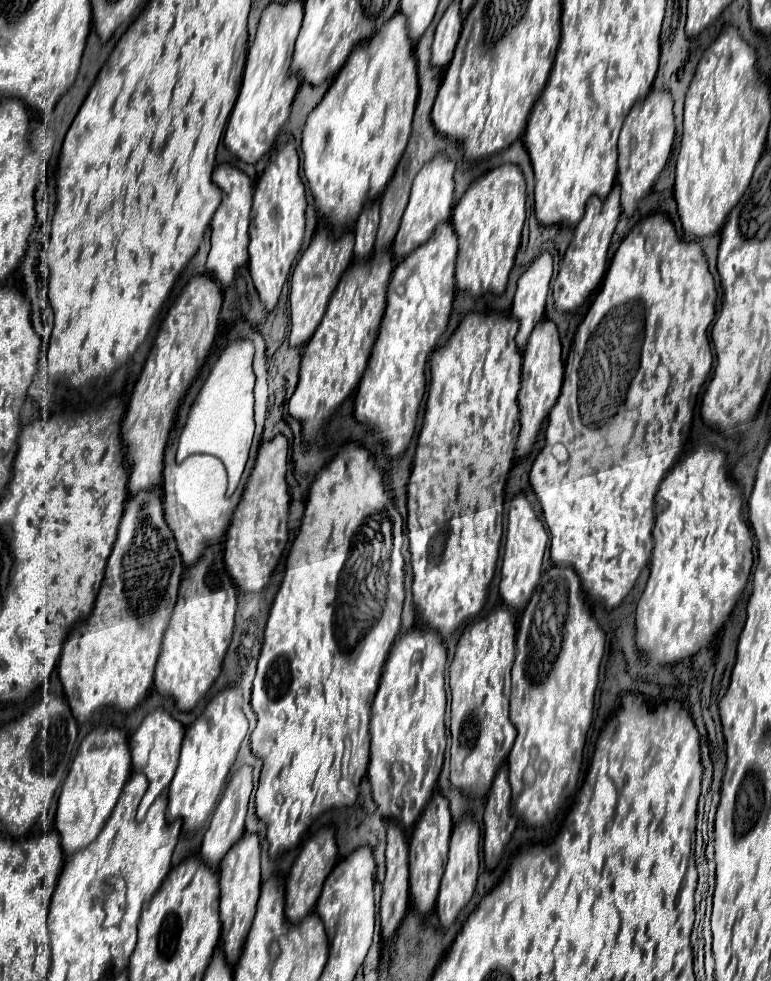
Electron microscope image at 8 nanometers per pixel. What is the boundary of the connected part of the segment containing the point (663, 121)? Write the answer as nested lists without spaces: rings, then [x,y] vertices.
[[[652,88],[648,96],[632,106],[630,114],[624,120],[620,138],[618,138],[618,182],[622,186],[622,212],[632,216],[638,200],[654,186],[662,168],[668,162],[674,140],[674,114],[672,98],[668,90]]]

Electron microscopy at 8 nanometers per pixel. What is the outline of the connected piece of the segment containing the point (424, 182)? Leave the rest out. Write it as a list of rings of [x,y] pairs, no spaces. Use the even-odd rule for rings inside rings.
[[[436,154],[416,174],[412,192],[410,192],[410,202],[402,216],[400,230],[392,242],[392,252],[396,256],[408,256],[414,248],[418,248],[430,238],[430,232],[436,228],[436,224],[446,222],[450,218],[450,212],[454,206],[454,178],[452,176],[454,176],[454,162],[444,154]]]

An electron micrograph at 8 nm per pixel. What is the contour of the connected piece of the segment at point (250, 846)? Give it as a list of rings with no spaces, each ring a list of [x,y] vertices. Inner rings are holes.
[[[244,834],[220,862],[220,920],[222,920],[222,950],[226,962],[238,962],[242,944],[248,936],[256,902],[260,896],[260,840],[258,834]]]

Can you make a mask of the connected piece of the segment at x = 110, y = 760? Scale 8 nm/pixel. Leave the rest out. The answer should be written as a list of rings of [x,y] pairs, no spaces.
[[[106,726],[88,732],[88,736],[82,740],[76,752],[76,758],[58,796],[56,828],[60,832],[62,850],[66,856],[72,856],[76,850],[86,848],[100,834],[130,772],[132,768],[128,736],[120,728]]]

